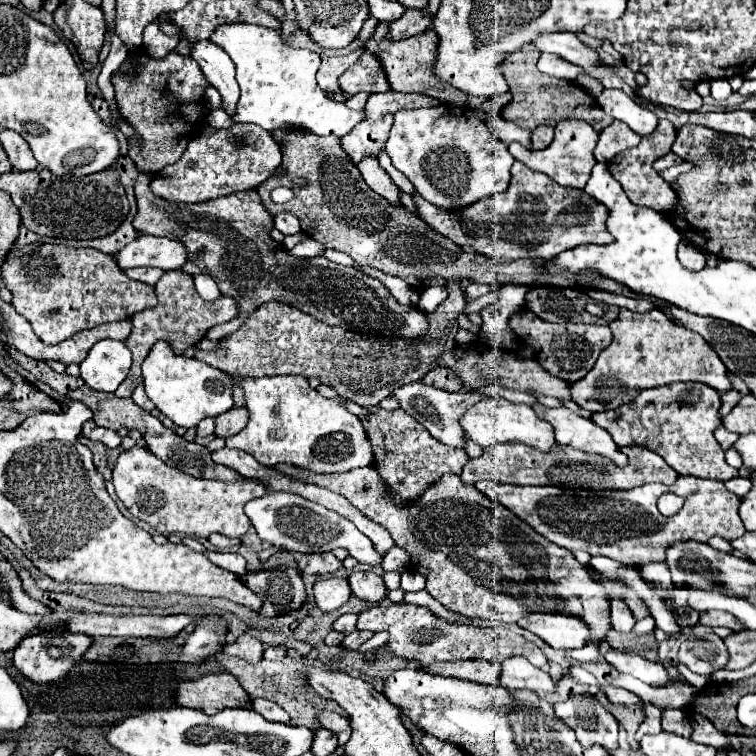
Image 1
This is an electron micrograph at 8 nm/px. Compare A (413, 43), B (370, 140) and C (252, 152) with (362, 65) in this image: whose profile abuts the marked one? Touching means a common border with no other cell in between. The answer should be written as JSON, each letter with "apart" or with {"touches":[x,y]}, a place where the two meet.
{"A":{"touches":[382,67]},"B":{"touches":[380,92]},"C":"apart"}

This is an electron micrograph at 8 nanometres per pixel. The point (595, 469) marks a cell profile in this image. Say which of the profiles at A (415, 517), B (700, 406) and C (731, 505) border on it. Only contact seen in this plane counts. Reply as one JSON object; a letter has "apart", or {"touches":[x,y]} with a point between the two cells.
{"A":{"touches":[465,481]},"B":{"touches":[654,453]},"C":{"touches":[577,487]}}

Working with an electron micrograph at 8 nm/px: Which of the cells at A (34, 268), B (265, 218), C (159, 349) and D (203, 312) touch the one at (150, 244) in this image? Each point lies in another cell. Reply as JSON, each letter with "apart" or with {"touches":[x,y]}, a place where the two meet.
{"A":{"touches":[118,265]},"B":{"touches":[170,239]},"C":"apart","D":{"touches":[172,269]}}

